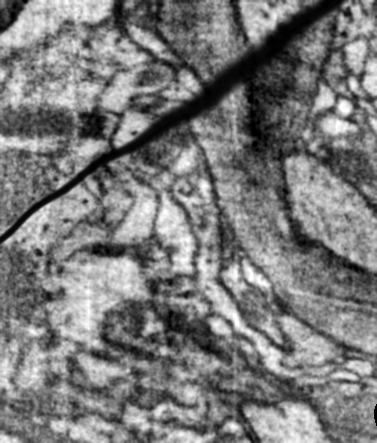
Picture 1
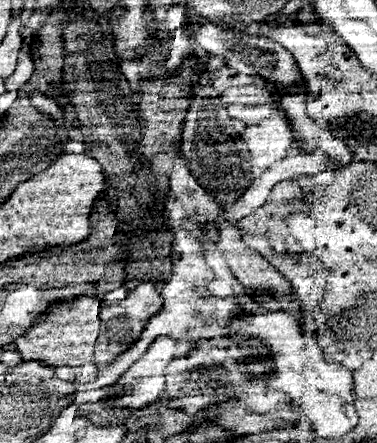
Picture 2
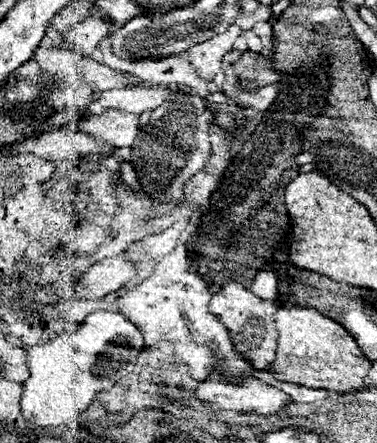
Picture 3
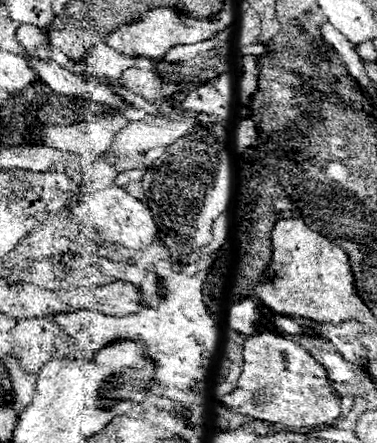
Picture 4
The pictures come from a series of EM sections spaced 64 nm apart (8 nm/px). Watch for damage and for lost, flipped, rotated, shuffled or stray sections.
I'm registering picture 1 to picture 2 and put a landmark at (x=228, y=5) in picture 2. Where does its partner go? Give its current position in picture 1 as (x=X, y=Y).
(x=189, y=19)

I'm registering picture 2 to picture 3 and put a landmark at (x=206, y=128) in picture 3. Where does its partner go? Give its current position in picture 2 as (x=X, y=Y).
(x=184, y=136)

